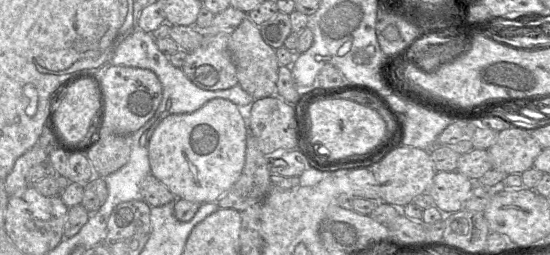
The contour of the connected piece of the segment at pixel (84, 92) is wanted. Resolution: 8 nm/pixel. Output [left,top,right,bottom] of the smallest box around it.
[52,79,98,147]

